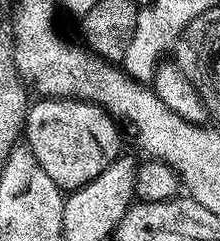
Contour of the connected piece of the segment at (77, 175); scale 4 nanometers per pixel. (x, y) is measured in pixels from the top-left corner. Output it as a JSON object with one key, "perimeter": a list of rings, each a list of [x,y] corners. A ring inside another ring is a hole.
{"perimeter":[[[42,97],[29,104],[24,128],[24,143],[40,161],[40,169],[56,181],[63,192],[78,190],[90,183],[108,165],[119,158],[122,135],[119,124],[99,103],[89,99],[56,99]]]}

